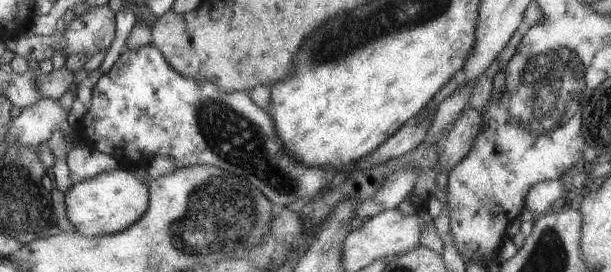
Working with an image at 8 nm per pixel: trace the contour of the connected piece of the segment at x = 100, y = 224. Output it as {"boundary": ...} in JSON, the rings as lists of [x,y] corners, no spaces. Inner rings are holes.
{"boundary":[[[116,169],[105,173],[99,173],[95,177],[74,182],[64,193],[65,213],[71,225],[77,233],[87,237],[97,237],[111,233],[117,233],[133,225],[143,211],[147,209],[147,186],[143,185],[138,173],[132,173],[123,169]]]}

